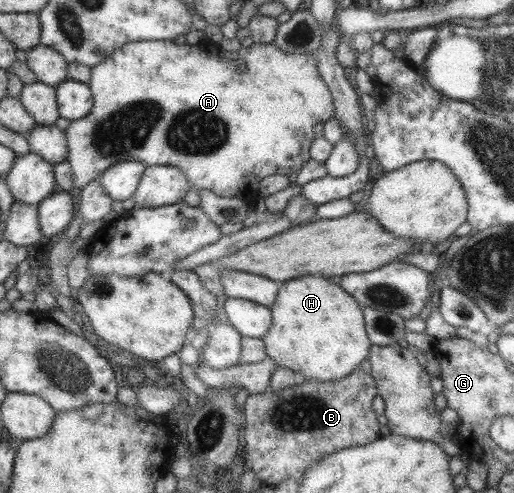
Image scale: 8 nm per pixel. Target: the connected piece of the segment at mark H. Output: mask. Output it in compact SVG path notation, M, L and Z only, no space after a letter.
M298 276L279 285L274 302L269 307L271 325L262 336L265 355L269 356L276 367L287 368L296 372L299 380L329 380L348 376L360 367L360 362L369 355L371 342L368 340L361 307L347 292L336 283L322 276Z

